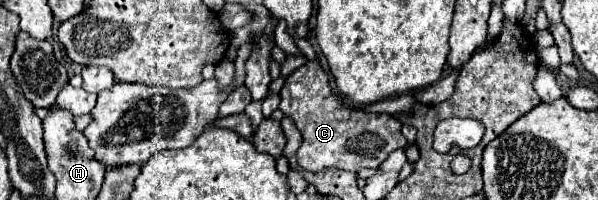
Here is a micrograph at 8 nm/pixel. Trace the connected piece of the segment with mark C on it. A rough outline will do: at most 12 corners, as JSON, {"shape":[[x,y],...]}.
{"shape":[[317,60],[289,74],[279,108],[299,166],[379,168],[407,144],[397,116],[345,108]]}

